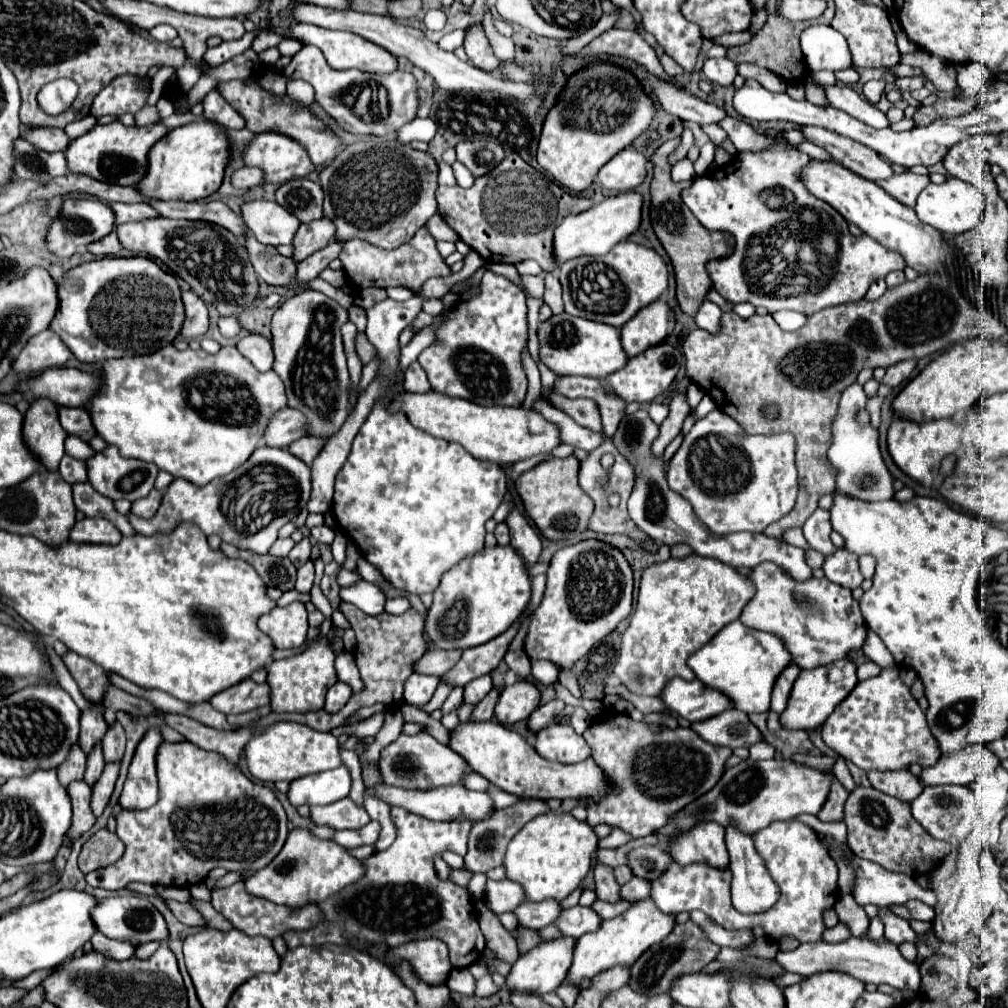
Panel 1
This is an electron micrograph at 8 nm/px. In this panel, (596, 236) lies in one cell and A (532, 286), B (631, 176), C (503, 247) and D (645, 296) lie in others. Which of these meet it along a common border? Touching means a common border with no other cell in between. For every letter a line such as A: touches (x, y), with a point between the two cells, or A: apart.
A: apart
B: touches (623, 191)
C: touches (559, 224)
D: touches (592, 255)

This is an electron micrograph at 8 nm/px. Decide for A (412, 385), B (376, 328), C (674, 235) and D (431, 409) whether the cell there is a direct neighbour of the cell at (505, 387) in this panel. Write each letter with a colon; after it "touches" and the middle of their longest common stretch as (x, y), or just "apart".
A: touches (425, 373)
B: touches (414, 317)
C: apart
D: touches (474, 402)

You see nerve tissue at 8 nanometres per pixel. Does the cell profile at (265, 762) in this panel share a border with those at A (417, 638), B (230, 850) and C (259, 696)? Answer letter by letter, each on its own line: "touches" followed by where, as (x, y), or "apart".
A: touches (306, 725)
B: touches (255, 780)
C: apart

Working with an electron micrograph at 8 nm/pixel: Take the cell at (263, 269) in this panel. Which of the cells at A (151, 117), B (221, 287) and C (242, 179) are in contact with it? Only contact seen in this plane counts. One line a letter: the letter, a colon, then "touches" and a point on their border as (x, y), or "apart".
A: apart
B: touches (249, 258)
C: apart

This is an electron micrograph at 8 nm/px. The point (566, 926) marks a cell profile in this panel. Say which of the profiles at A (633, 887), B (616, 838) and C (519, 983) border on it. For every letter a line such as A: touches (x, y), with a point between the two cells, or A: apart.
A: apart
B: apart
C: touches (570, 936)

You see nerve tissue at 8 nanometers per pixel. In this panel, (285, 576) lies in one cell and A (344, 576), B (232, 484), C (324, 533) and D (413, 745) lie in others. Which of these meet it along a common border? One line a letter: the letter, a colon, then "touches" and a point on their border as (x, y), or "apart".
A: apart
B: touches (244, 549)
C: apart
D: apart

